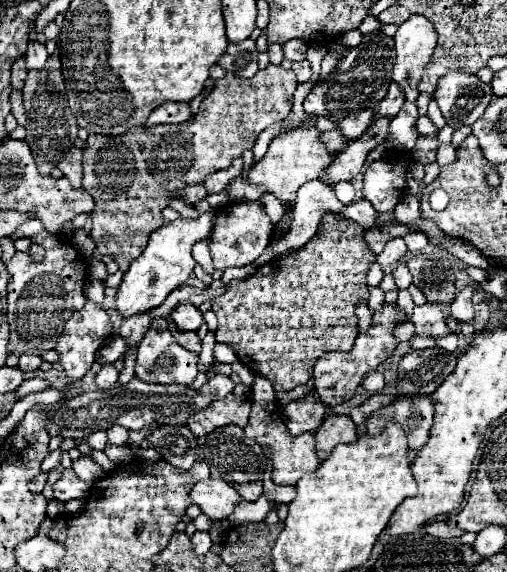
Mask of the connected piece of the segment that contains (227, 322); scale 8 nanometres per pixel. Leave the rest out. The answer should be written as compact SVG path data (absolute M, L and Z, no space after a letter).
M324 212L320 228L308 244L272 258L244 280L232 280L226 286L226 292L214 298L212 310L218 316L216 342L232 346L238 360L244 362L250 372L268 378L276 392L290 392L298 384L308 382L316 360L324 352L346 352L352 348L358 336L356 306L360 300L368 300L370 296L366 274L374 262L376 254L364 240L364 228L342 214Z

